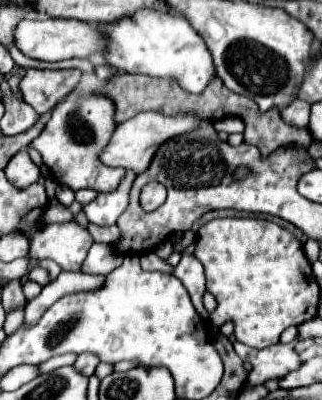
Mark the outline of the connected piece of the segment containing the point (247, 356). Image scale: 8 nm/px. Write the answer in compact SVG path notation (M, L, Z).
M298 336L290 343L273 344L263 350L249 348L241 342L235 342L235 352L239 358L247 364L251 364L251 372L247 376L247 384L265 384L271 378L283 378L285 374L297 370L301 366L301 358L297 354L295 347L298 342Z

